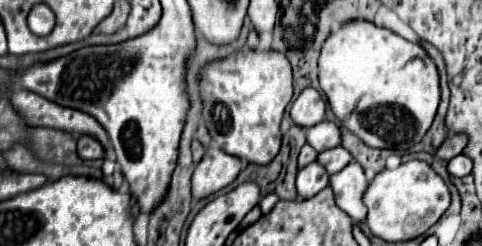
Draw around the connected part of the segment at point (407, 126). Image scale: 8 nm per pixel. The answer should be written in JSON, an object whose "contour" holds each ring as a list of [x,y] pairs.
{"contour":[[[351,19],[329,33],[319,55],[319,85],[331,111],[365,145],[405,151],[417,145],[437,113],[439,71],[429,53],[371,21]]]}

